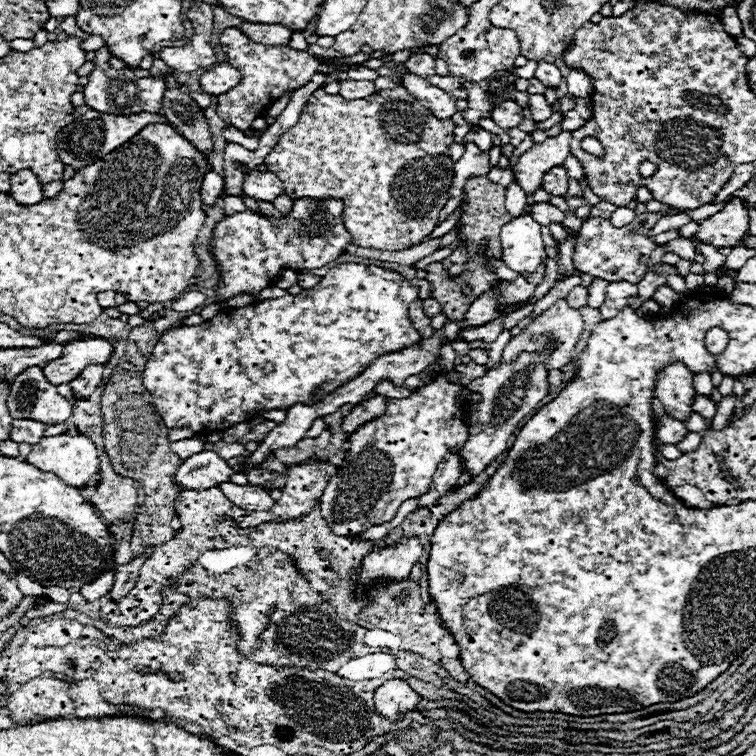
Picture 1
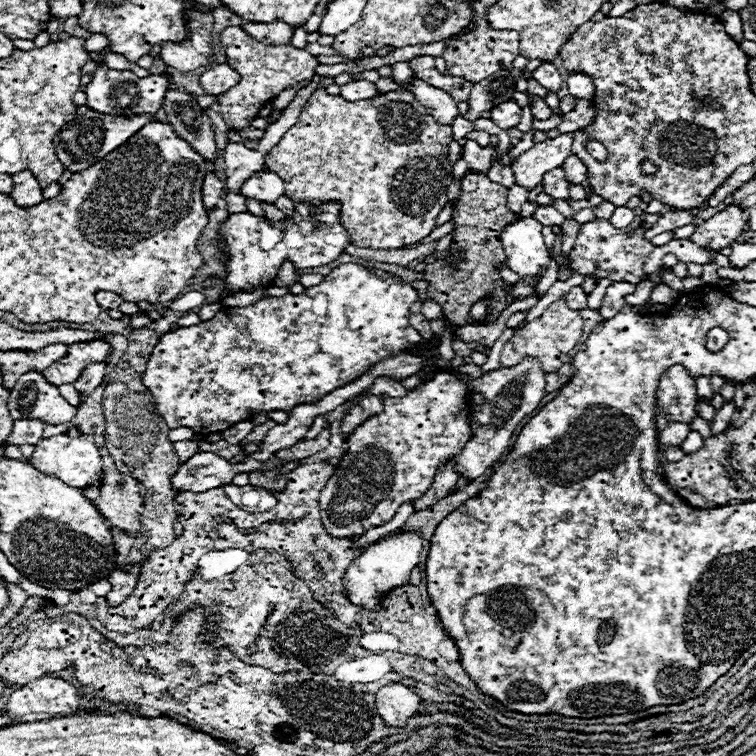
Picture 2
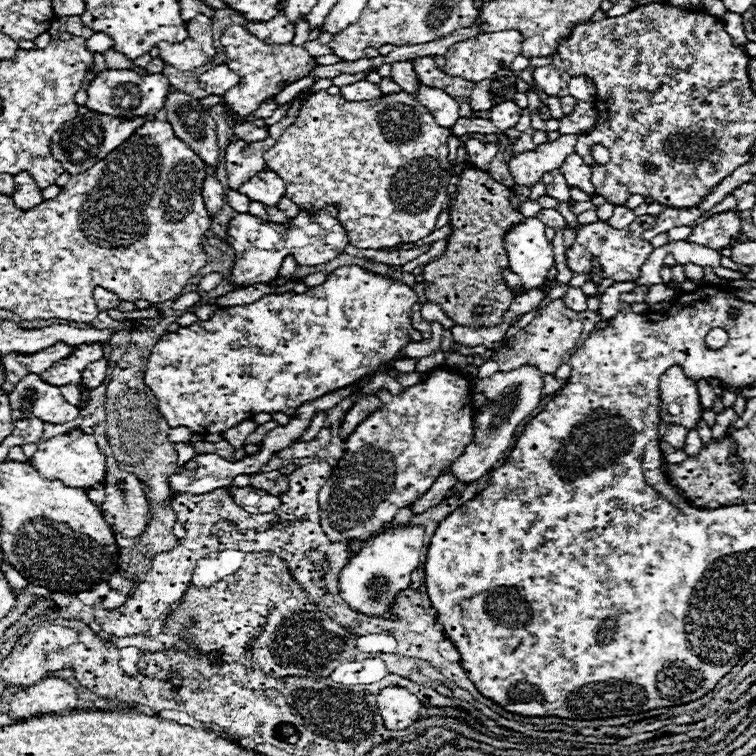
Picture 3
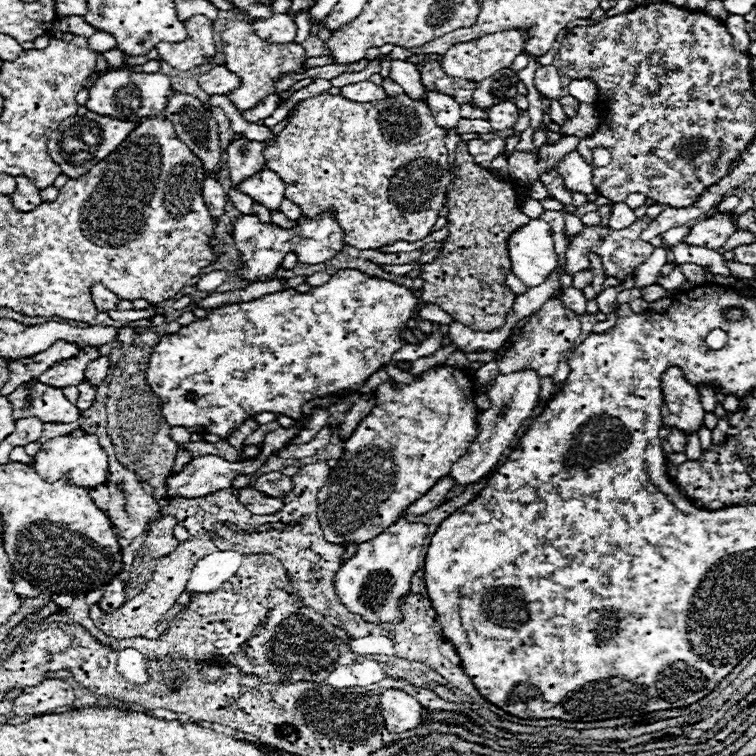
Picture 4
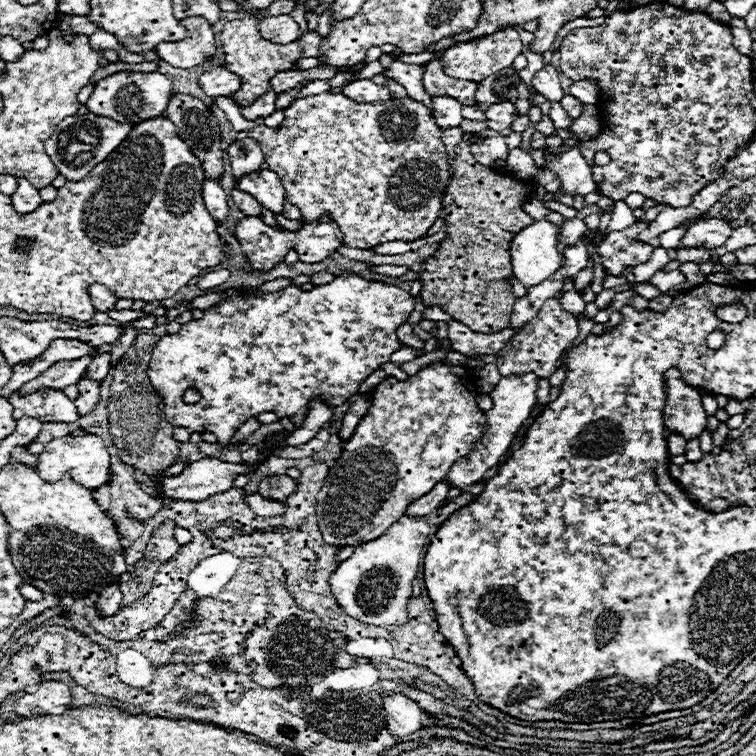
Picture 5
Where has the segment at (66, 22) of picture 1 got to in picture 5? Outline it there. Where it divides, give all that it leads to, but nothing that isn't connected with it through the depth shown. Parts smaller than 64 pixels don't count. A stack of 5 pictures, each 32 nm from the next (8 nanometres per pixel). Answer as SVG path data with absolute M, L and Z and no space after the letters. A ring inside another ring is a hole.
M76 16L76 18L70 18L70 28L74 34L90 36L92 30L96 30L96 24L92 24L86 16Z

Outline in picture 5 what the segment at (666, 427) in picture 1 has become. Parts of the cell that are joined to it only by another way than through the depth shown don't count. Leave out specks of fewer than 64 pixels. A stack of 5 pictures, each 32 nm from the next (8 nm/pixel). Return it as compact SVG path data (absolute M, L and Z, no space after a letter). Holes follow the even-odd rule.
M678 432L668 434L668 450L670 450L670 454L674 454L674 456L684 454L684 452L686 452L686 438L680 436Z

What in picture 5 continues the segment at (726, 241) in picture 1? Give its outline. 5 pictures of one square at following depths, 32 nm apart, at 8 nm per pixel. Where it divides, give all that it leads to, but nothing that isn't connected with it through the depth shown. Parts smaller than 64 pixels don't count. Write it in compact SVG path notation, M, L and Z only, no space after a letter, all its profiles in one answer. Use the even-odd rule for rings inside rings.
M710 218L710 220L700 220L692 224L686 232L686 236L680 240L680 246L690 246L690 248L708 248L716 250L724 246L724 242L732 236L732 224L728 220L720 218Z

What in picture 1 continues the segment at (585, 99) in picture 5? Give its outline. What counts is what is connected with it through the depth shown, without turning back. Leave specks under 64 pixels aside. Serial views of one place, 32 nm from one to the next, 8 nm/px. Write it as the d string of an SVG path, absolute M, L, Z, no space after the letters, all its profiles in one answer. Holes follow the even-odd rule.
M570 70L566 76L568 90L576 98L590 98L592 96L592 84L590 78L582 70Z

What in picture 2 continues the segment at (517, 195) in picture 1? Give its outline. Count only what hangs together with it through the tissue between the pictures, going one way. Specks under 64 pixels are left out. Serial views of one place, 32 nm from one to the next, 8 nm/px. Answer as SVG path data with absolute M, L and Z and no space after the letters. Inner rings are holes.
M518 184L510 186L510 188L508 188L508 208L510 208L512 212L520 214L522 206L524 206L526 200L528 200L528 194L530 194L530 192L528 192L526 188L518 186Z

